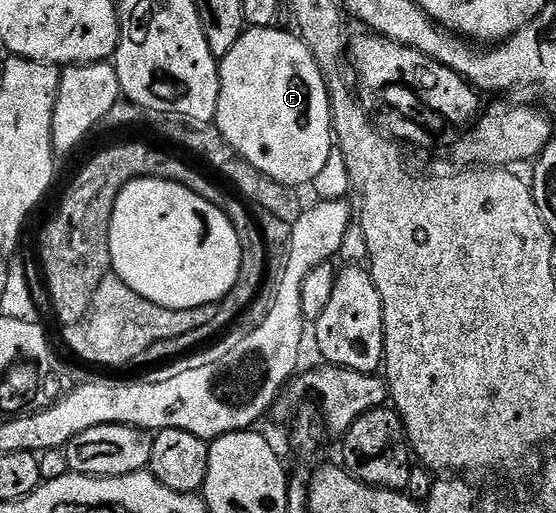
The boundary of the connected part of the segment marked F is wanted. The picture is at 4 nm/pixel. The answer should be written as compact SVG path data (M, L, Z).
M280 26L249 27L235 41L231 53L219 61L221 88L215 126L248 163L259 173L294 189L312 184L335 146L333 114L329 108L329 90L325 75L315 61L313 51L292 30L280 31Z

